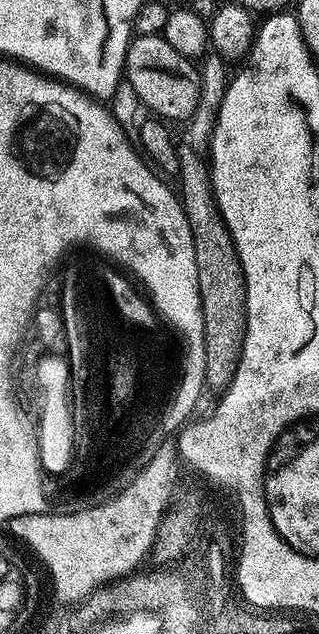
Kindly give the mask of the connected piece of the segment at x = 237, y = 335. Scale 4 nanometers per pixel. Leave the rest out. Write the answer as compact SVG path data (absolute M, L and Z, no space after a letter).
M186 141L177 142L176 152L179 159L179 169L176 174L177 181L180 181L178 194L183 205L183 212L186 213L187 223L190 225L191 239L194 241L195 264L198 268L200 311L203 313L203 330L200 333L200 339L203 343L202 363L204 359L202 370L205 384L213 390L218 389L217 391L220 391L227 388L240 363L241 349L244 342L244 328L246 326L244 274L241 271L240 258L237 256L236 247L233 245L232 235L229 233L228 227L217 209L215 195L211 187L209 164L205 161L201 152L196 151Z

